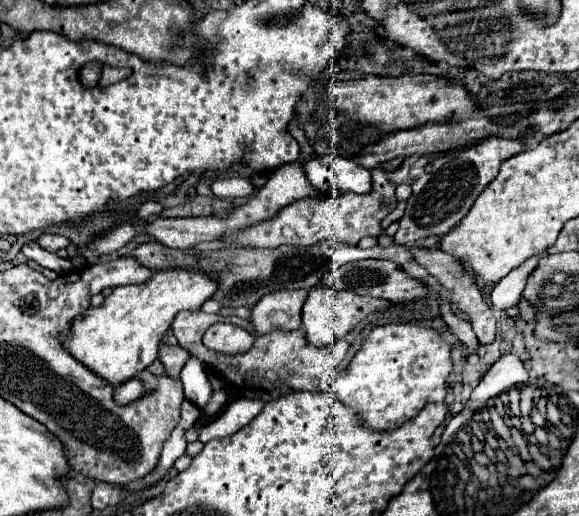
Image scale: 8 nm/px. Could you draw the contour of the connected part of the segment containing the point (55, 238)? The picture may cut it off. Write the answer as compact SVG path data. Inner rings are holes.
M44 233L42 237L38 237L36 241L40 247L44 247L46 251L50 253L56 253L58 249L66 249L70 245L70 239L68 237L62 237L62 235L50 235L50 233Z

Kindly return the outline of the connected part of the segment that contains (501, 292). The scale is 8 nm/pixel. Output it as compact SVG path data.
M530 257L512 273L508 273L504 279L500 279L500 283L496 283L496 287L492 289L492 305L502 311L516 305L526 287L526 279L532 275L536 267L538 267L538 257Z

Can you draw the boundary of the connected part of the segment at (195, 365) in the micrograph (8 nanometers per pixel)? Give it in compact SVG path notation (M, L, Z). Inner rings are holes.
M194 355L188 357L186 365L182 367L180 381L184 383L186 399L196 403L200 409L206 407L206 403L212 397L212 387L208 383L208 377L206 377L206 371L204 371L204 365L200 363L200 359L196 359Z

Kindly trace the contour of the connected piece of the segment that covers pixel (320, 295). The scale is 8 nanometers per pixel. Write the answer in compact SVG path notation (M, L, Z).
M316 285L314 289L310 289L310 295L302 308L302 328L306 329L306 339L312 345L324 347L324 345L330 345L334 339L344 339L354 329L356 323L360 323L364 317L384 307L388 305L386 301L380 301L380 299L358 295L353 291L337 291L326 285Z

